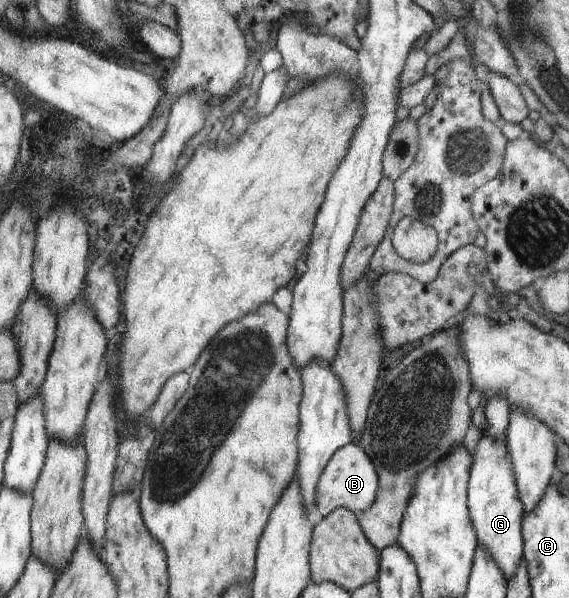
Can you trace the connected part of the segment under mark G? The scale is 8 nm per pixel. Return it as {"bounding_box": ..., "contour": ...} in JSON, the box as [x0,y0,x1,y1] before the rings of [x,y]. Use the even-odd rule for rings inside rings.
{"bounding_box":[468,431,523,582],"contour":[[[482,431],[481,439],[475,447],[476,468],[472,471],[472,492],[468,492],[468,508],[472,508],[472,524],[476,524],[478,546],[484,546],[498,568],[504,572],[506,582],[514,578],[523,560],[523,506],[518,496],[512,460],[505,440],[496,440]]]}

